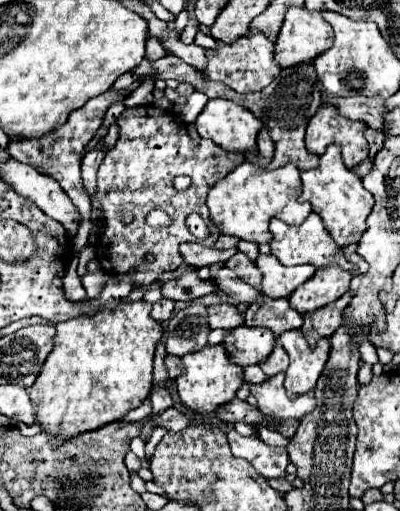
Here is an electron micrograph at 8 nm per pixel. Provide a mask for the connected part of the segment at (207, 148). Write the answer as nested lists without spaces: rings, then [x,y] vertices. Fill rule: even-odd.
[[[140,106],[125,110],[119,120],[119,138],[117,144],[105,154],[99,166],[97,192],[95,198],[103,210],[103,236],[97,246],[97,260],[105,272],[111,274],[127,274],[133,276],[133,284],[149,286],[163,272],[177,270],[181,266],[179,244],[181,242],[199,242],[185,226],[185,218],[193,212],[201,214],[203,220],[211,226],[211,246],[219,238],[219,230],[209,220],[209,212],[205,206],[205,196],[209,188],[219,178],[225,178],[239,162],[245,160],[243,154],[223,152],[211,140],[191,140],[183,120],[177,114],[155,114],[151,108]],[[189,176],[191,186],[185,192],[177,192],[173,188],[173,178]],[[151,210],[165,210],[173,220],[173,230],[167,226],[151,228],[145,222],[145,216]],[[131,212],[135,220],[131,224],[121,224],[121,214]],[[145,254],[155,254],[155,262],[145,262]]]

